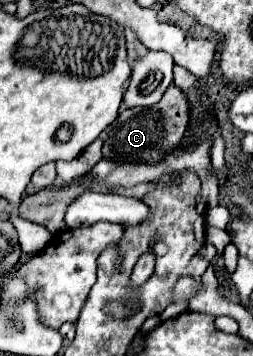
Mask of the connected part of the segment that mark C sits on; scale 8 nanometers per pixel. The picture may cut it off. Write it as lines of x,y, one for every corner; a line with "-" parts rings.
169,86
163,98
149,108
149,112
143,108
123,110
103,140
103,158
115,164
127,164
129,160
133,164
159,164
171,148
179,148
179,140
185,136
189,128
187,108
187,96
183,96
183,90

